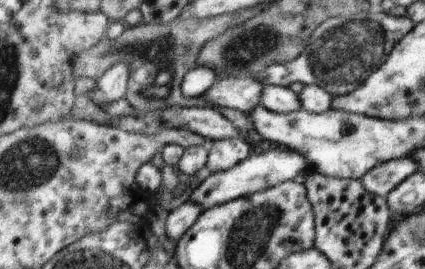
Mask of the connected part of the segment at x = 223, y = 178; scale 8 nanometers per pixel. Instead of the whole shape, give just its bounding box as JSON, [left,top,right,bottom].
[189,148,310,211]

